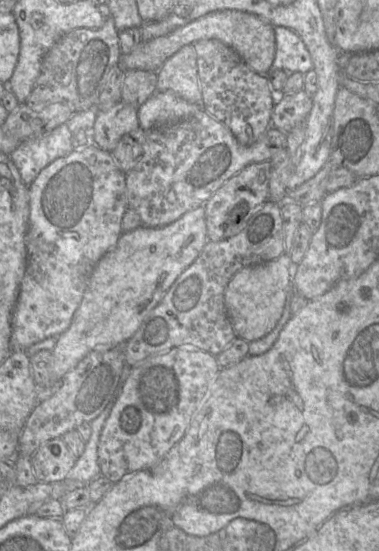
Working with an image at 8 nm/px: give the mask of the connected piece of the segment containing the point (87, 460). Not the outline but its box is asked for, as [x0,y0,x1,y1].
[66,397,117,484]

